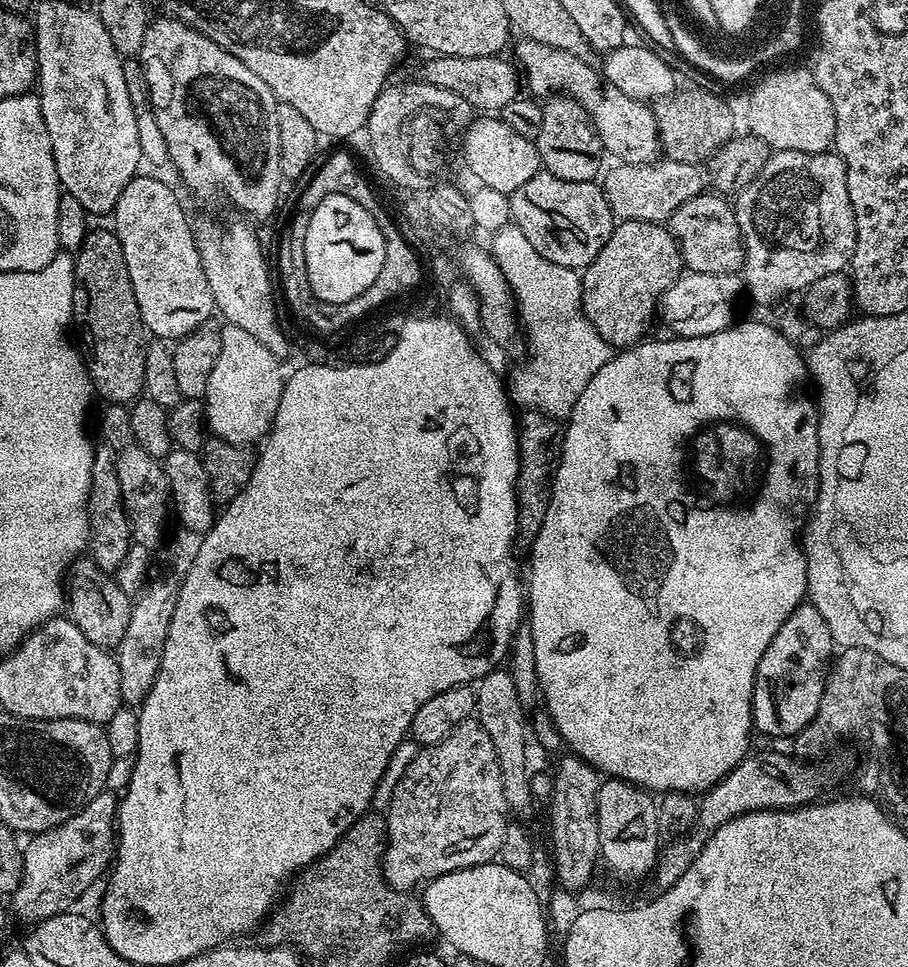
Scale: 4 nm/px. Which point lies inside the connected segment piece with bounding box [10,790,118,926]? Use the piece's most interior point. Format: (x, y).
(60, 864)

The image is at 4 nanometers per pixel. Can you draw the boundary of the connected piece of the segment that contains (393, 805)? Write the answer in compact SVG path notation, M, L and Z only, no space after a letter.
M465 719L436 745L421 747L406 774L402 774L402 782L394 786L394 798L390 798L386 819L388 845L384 848L384 877L400 892L412 892L454 870L493 863L501 855L510 825L510 811L503 793L498 754L490 734L478 719Z

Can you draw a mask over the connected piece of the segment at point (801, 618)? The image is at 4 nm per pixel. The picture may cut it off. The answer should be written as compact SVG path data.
M810 602L799 604L774 634L758 662L752 691L752 723L757 733L795 738L818 714L829 664L834 656L830 626Z

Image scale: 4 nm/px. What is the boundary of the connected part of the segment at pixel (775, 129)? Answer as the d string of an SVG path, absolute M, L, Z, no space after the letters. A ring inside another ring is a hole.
M784 68L781 72L770 73L748 100L748 124L752 127L749 128L751 135L762 138L769 149L782 152L826 152L836 139L834 106L830 106L830 98L822 94L822 86L818 86L815 75L804 68Z

